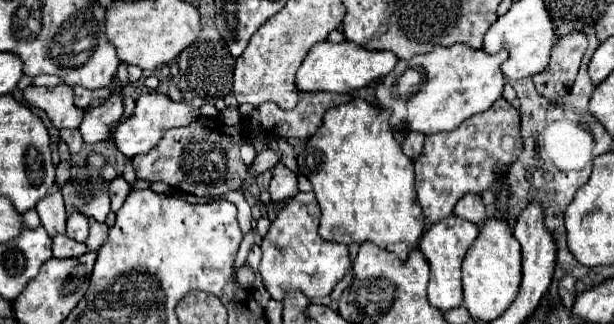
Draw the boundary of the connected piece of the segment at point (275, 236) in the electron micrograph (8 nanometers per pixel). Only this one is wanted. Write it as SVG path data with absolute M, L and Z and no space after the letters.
M312 191L296 193L284 203L272 221L270 231L262 239L260 275L266 291L272 299L284 301L288 291L302 291L308 299L322 299L332 293L336 283L346 275L350 267L348 247L322 241L318 235L318 201Z

